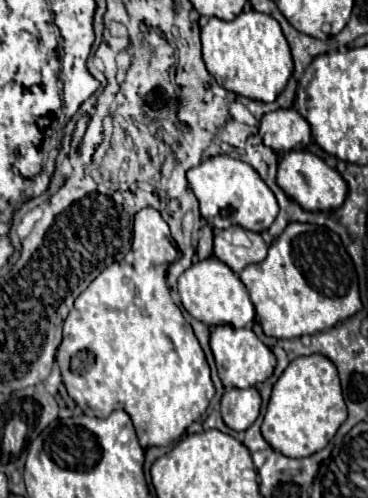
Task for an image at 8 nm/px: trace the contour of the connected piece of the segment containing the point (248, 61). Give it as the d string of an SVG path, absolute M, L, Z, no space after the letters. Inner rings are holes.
M254 9L240 13L232 21L212 17L202 27L202 57L218 85L264 103L272 103L284 91L294 69L290 47L278 21Z

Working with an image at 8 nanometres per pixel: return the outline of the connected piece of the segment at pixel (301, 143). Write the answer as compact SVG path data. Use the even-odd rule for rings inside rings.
M276 109L260 119L262 141L278 153L308 147L312 133L308 121L294 109Z

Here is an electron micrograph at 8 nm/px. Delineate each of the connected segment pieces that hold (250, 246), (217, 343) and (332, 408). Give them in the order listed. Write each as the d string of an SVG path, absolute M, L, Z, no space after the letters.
M237 225L215 232L214 255L224 261L234 273L240 273L248 263L264 261L266 251L268 245L260 233Z
M218 325L212 329L210 335L210 347L216 359L216 367L218 367L218 375L224 383L226 389L232 387L254 387L262 381L266 381L274 367L276 367L276 357L274 353L254 335L254 331L250 327L242 327L236 329L232 325Z
M324 355L294 359L272 389L268 411L262 421L264 439L286 457L308 457L324 449L346 421L346 403L334 363Z

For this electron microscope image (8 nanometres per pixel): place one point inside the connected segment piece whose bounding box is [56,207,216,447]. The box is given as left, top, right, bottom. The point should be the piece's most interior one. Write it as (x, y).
(126, 346)

